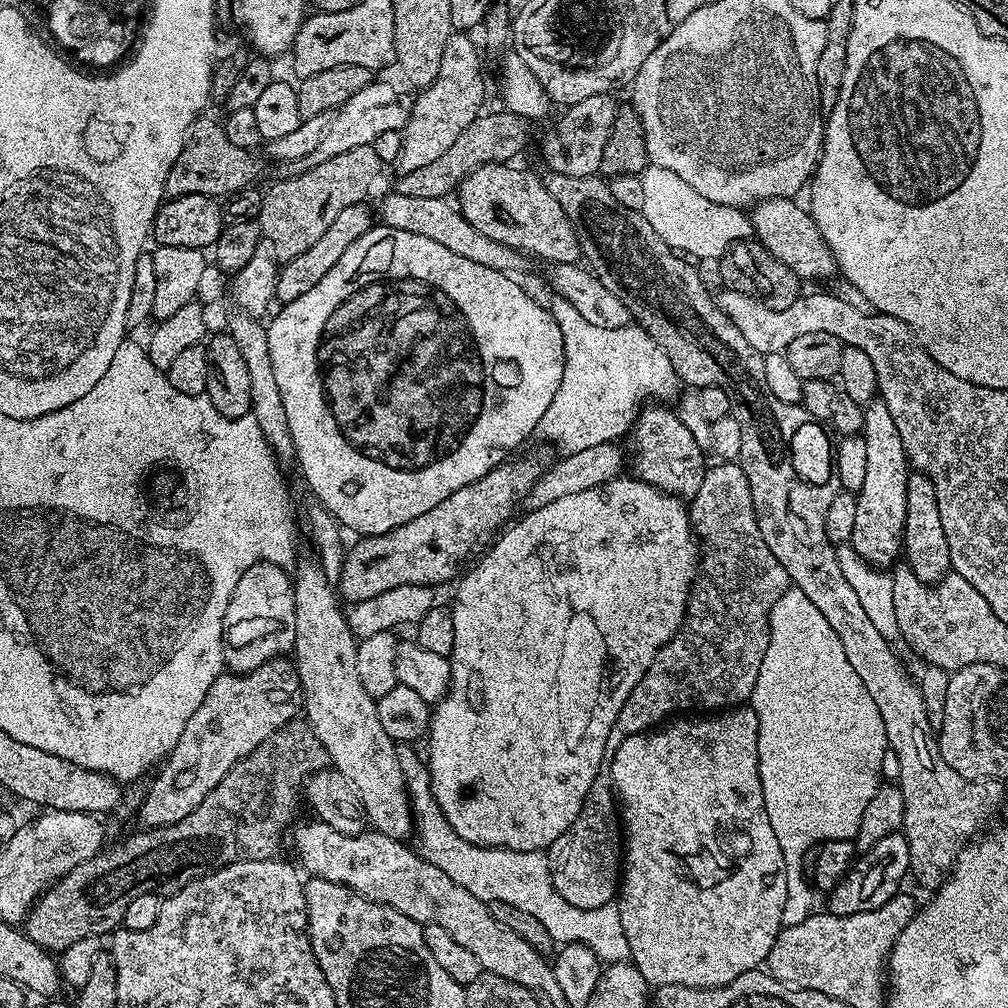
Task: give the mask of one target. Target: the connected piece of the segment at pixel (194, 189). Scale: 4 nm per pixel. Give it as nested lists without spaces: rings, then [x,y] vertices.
[[[207,118],[195,120],[192,124],[190,142],[184,145],[178,162],[166,178],[165,193],[169,197],[186,194],[206,194],[224,198],[227,192],[240,192],[247,184],[252,184],[260,176],[260,164],[252,152],[242,150],[226,138],[223,123]]]

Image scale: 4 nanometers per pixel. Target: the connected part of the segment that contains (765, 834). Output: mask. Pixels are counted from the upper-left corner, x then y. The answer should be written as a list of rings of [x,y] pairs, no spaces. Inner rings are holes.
[[[736,706],[719,714],[704,715],[708,716],[702,717],[701,720],[676,718],[663,726],[634,734],[626,738],[626,742],[622,742],[622,746],[618,746],[618,750],[610,758],[612,786],[622,809],[622,824],[626,829],[622,879],[618,885],[618,907],[622,918],[622,930],[626,930],[631,963],[636,965],[649,986],[677,984],[694,988],[726,987],[734,983],[740,975],[752,969],[759,969],[767,961],[782,927],[782,906],[786,906],[786,870],[778,838],[774,838],[774,830],[770,830],[770,818],[764,805],[762,778],[758,770],[756,712],[751,706]]]

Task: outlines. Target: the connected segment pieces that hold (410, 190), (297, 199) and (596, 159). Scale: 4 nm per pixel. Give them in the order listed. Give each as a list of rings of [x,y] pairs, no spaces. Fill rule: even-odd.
[[[507,110],[499,111],[477,116],[437,161],[430,162],[428,166],[421,169],[401,173],[396,178],[398,180],[394,184],[394,190],[404,197],[447,197],[459,187],[460,182],[472,172],[472,169],[481,164],[513,161],[511,159],[516,157],[526,144],[528,126],[524,116]]]
[[[371,144],[346,150],[338,158],[330,158],[305,172],[288,174],[285,180],[272,184],[264,201],[260,204],[258,223],[263,239],[274,250],[277,261],[298,258],[305,250],[310,250],[318,238],[338,218],[338,213],[346,206],[354,206],[365,199],[372,183],[380,176],[382,165],[378,154],[374,154]]]
[[[606,92],[590,94],[590,98],[582,98],[582,102],[569,104],[563,109],[564,117],[557,122],[553,132],[545,134],[544,145],[540,148],[548,163],[548,172],[563,176],[594,176],[599,173],[602,150],[606,150],[606,142],[616,118],[618,101],[614,97]]]

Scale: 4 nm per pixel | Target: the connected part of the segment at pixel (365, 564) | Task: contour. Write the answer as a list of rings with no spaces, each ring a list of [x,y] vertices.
[[[516,459],[491,468],[482,478],[470,482],[470,486],[454,490],[450,498],[442,498],[433,509],[386,534],[359,537],[340,570],[338,592],[341,599],[350,604],[372,602],[402,585],[437,587],[454,580],[464,559],[471,552],[479,553],[489,543],[493,533],[505,523],[504,515],[523,501],[542,475],[542,468],[534,461]]]

